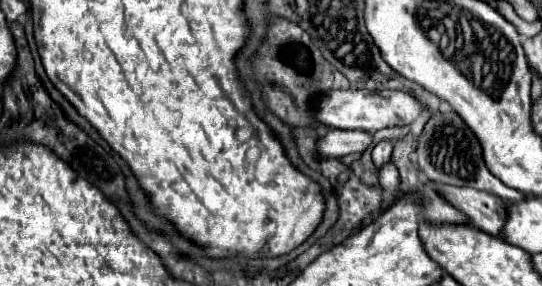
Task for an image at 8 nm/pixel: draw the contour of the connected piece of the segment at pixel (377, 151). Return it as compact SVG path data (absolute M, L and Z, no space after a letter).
M380 142L380 144L374 146L374 150L372 150L372 162L374 162L374 166L376 166L378 170L390 160L392 148L394 148L394 146L392 146L390 142Z

